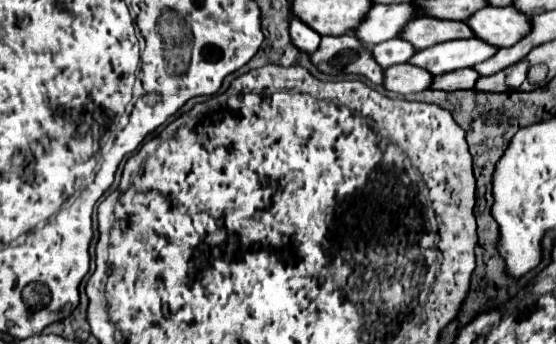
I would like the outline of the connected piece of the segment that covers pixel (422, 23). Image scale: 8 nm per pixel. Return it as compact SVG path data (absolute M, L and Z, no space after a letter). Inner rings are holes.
M416 18L410 20L398 38L410 42L416 50L430 48L440 42L456 40L456 38L472 38L472 30L466 28L462 20L432 20L432 18Z

